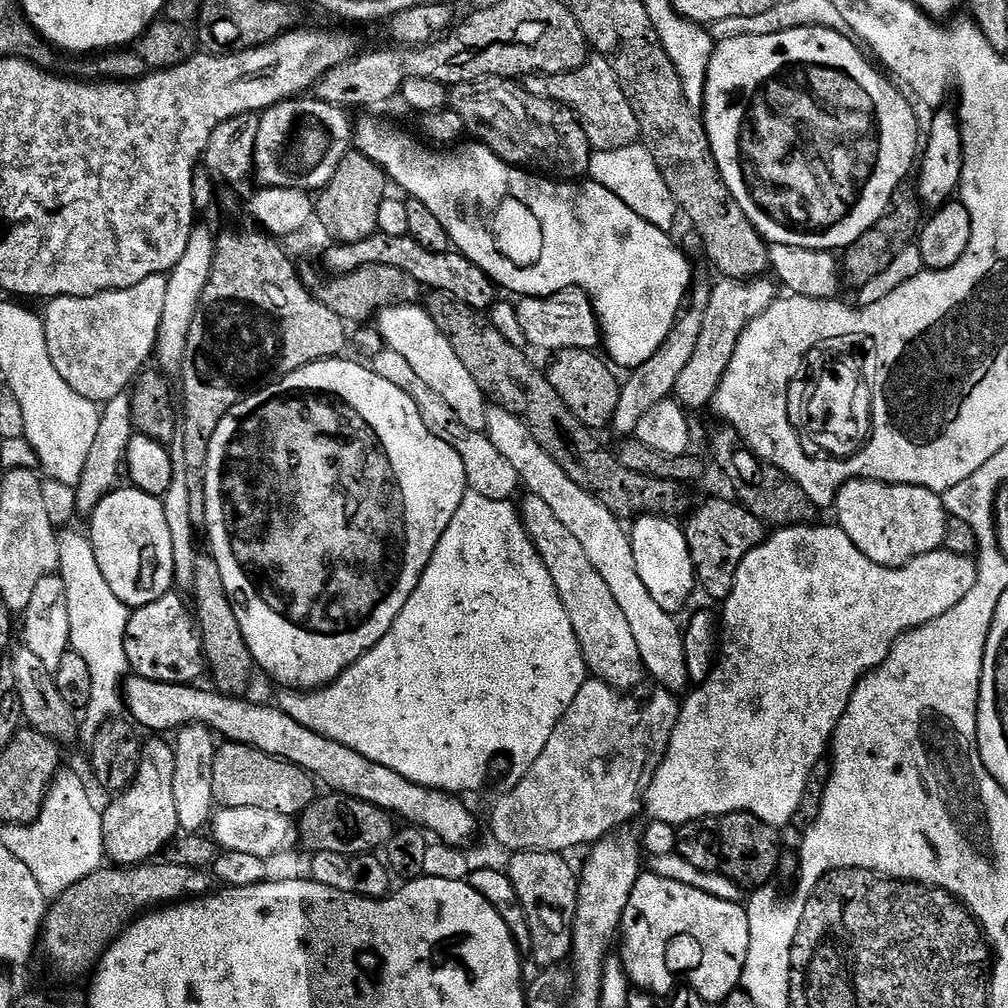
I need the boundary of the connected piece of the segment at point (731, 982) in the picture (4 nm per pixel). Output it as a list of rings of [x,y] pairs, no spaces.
[[[645,871],[638,878],[638,882],[634,886],[634,890],[630,894],[630,902],[626,902],[626,914],[624,915],[624,923],[622,925],[622,944],[624,940],[624,953],[622,959],[624,962],[624,970],[628,973],[628,979],[637,989],[643,990],[654,996],[667,997],[669,994],[677,991],[680,979],[689,972],[692,975],[691,987],[697,996],[700,996],[709,1005],[723,1005],[724,999],[732,992],[737,991],[741,987],[744,979],[744,967],[746,966],[746,958],[750,950],[750,922],[748,921],[748,913],[740,904],[734,902],[722,902],[722,898],[714,898],[710,894],[706,894],[702,890],[694,890],[694,886],[686,886],[682,882],[670,882],[670,878],[662,878],[656,876],[652,871]]]

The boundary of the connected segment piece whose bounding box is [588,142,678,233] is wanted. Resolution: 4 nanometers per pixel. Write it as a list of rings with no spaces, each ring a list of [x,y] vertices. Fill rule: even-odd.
[[[643,143],[622,146],[618,150],[593,151],[588,176],[595,183],[606,186],[606,190],[618,194],[618,198],[622,198],[622,202],[626,202],[634,214],[646,218],[646,222],[658,226],[666,233],[673,231],[672,227],[676,224],[676,216],[678,217],[676,199],[670,194],[670,186],[666,186],[654,158]]]

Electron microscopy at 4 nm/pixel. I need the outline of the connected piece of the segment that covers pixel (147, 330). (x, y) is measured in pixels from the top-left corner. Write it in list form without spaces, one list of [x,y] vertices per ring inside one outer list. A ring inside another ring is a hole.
[[[167,275],[151,276],[142,282],[138,282],[138,286],[111,288],[108,292],[99,292],[93,296],[58,296],[54,300],[47,301],[45,308],[48,309],[42,312],[42,319],[44,321],[44,329],[46,330],[46,346],[50,350],[50,362],[54,362],[58,374],[62,374],[62,379],[65,380],[75,392],[82,394],[82,398],[94,401],[97,406],[103,406],[107,404],[108,401],[125,395],[125,393],[132,388],[136,377],[144,371],[149,360],[153,357],[156,348],[156,339],[160,336],[160,327],[162,326],[162,310],[166,310],[167,285]]]

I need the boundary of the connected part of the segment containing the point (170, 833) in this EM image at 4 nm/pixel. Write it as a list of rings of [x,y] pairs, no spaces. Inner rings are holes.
[[[148,738],[140,750],[140,765],[134,782],[125,792],[113,795],[102,812],[102,838],[107,859],[116,866],[135,866],[155,861],[180,832],[178,810],[174,803],[174,758],[175,747],[164,738]]]

